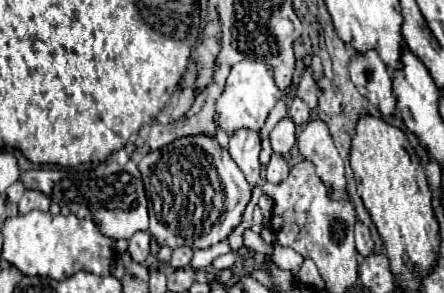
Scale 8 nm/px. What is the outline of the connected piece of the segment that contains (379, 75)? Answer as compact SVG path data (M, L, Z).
M355 53L349 71L357 91L379 109L385 119L389 119L397 109L397 97L393 95L393 77L383 61L379 61L377 53L367 53L367 57Z

